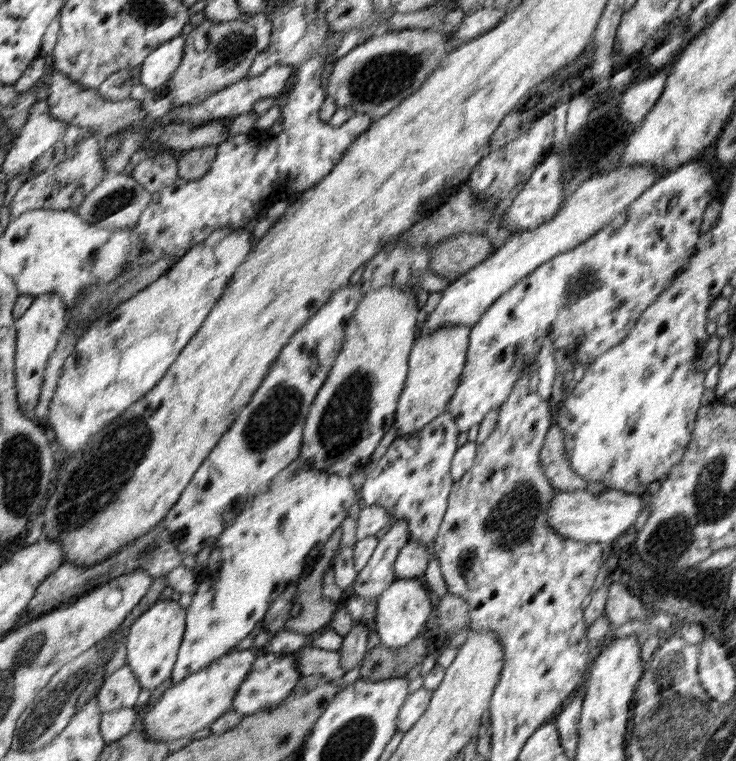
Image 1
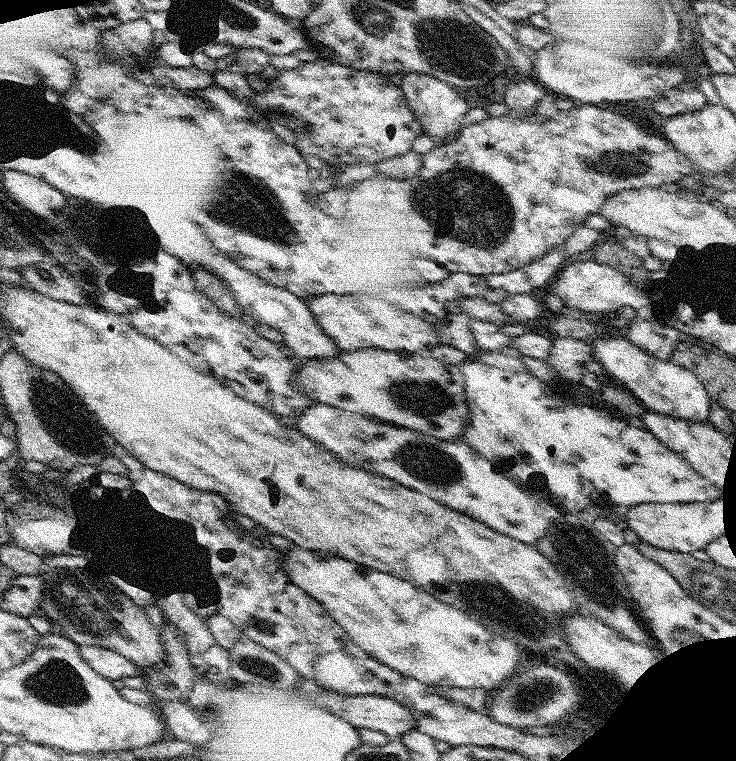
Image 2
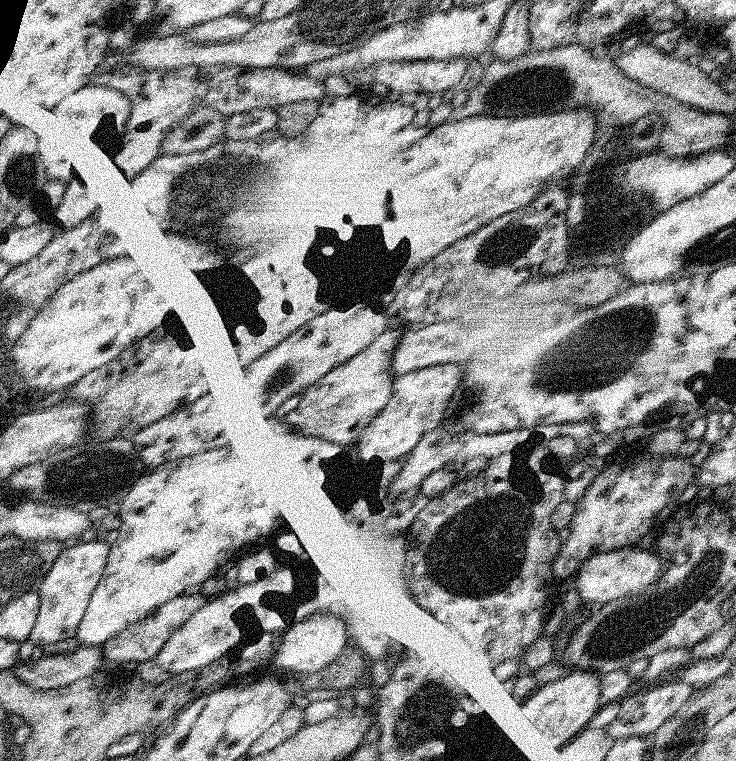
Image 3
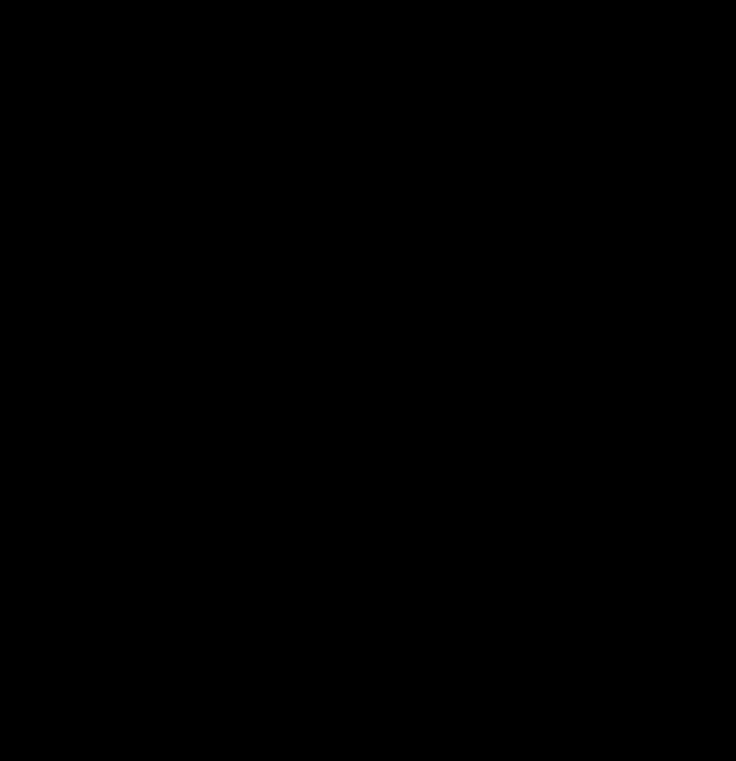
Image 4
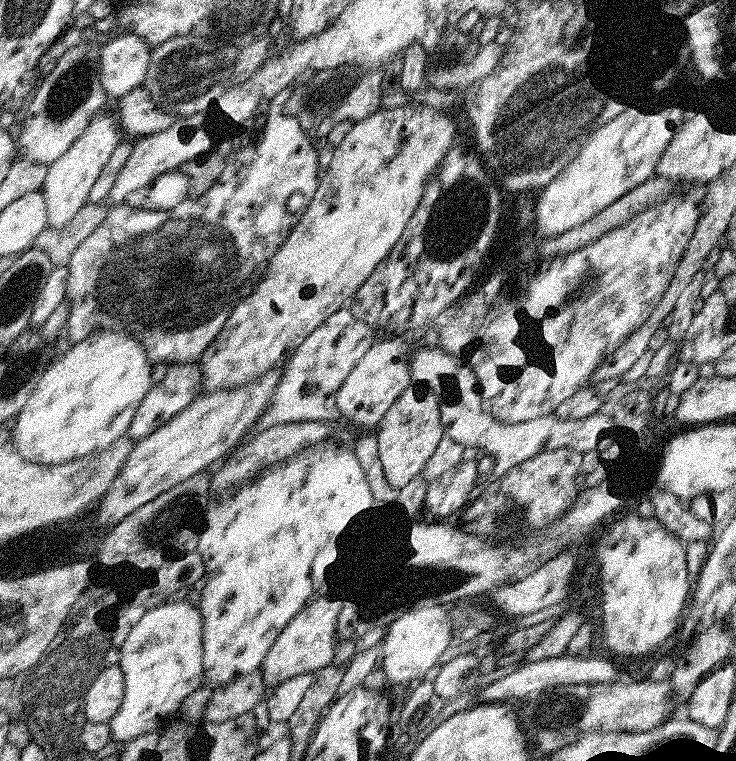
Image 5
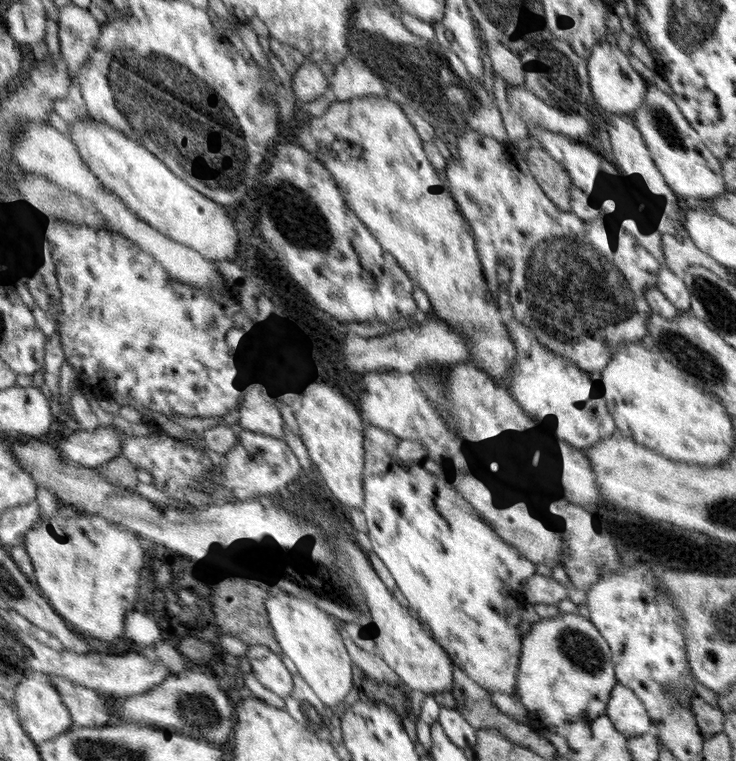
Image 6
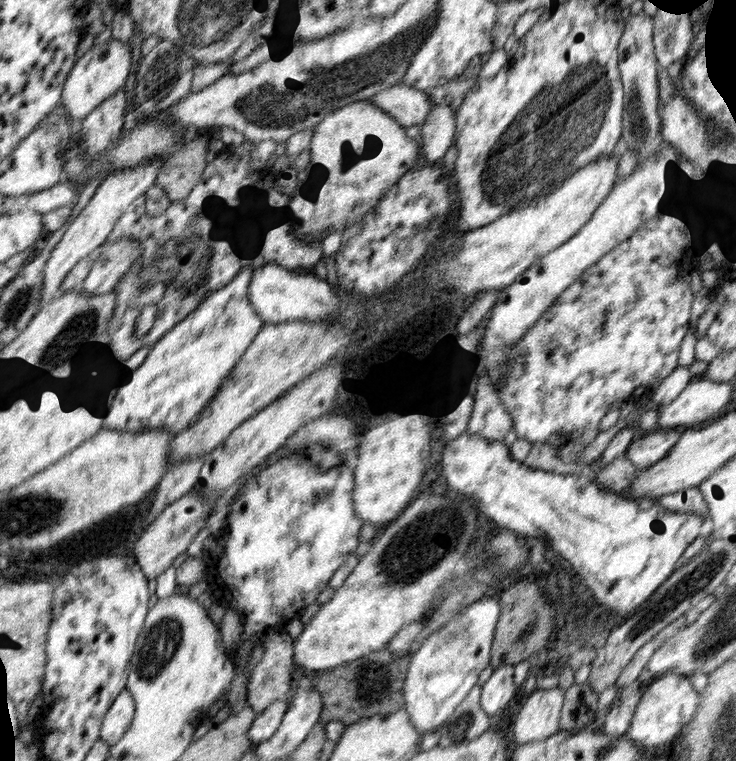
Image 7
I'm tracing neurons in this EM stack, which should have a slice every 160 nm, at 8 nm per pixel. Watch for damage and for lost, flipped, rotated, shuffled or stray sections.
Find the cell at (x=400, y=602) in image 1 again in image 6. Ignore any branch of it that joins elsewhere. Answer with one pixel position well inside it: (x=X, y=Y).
(x=309, y=638)

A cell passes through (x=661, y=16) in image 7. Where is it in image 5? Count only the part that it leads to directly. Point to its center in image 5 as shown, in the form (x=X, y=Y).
(x=704, y=35)

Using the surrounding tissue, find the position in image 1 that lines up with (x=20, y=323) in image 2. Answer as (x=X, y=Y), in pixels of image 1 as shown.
(x=505, y=55)

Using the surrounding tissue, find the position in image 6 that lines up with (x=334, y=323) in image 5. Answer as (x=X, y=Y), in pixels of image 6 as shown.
(x=433, y=338)

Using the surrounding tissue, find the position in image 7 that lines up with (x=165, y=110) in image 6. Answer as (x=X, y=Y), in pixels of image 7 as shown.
(x=562, y=129)

